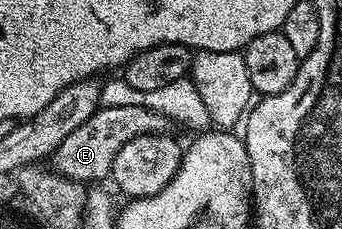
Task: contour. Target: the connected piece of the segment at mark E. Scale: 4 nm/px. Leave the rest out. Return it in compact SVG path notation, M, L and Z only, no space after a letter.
M127 105L126 107L104 107L94 112L86 124L74 128L62 144L52 153L50 159L51 169L56 173L66 176L75 182L85 184L100 184L107 179L112 172L114 156L126 148L130 140L134 140L143 134L168 134L170 123L166 116L162 116L153 110L147 110L142 107Z

